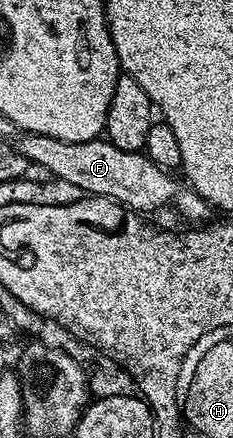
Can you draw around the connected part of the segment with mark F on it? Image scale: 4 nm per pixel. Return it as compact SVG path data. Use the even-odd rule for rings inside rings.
M26 132L18 135L18 142L17 151L21 157L27 159L28 163L35 165L36 162L43 169L40 171L46 172L50 177L70 180L72 184L77 184L77 188L83 190L84 195L111 198L115 202L120 202L122 206L129 206L131 209L140 212L148 212L147 210L158 212L163 207L170 207L173 204L188 223L195 222L194 224L203 224L212 217L210 214L213 213L213 207L210 202L205 201L196 190L184 188L181 182L181 187L179 187L179 182L175 179L176 175L161 169L157 164L153 164L153 160L149 160L146 153L122 150L106 140L66 142L65 140L57 140L53 136L28 134Z

